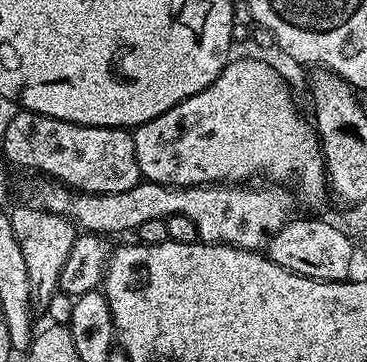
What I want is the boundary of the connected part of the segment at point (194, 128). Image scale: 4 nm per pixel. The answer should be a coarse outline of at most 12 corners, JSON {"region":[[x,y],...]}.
{"region":[[236,59],[133,128],[166,187],[298,179],[327,198],[315,124],[281,73]]}

